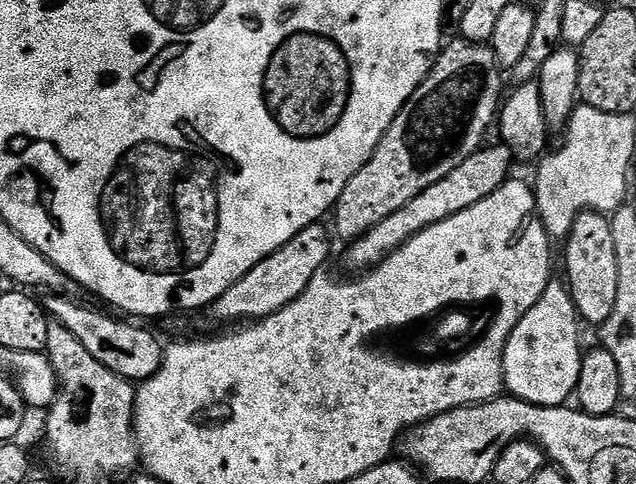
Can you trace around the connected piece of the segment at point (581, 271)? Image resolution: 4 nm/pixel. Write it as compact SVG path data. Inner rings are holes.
M584 211L577 216L572 230L565 239L565 245L567 245L563 250L563 262L567 265L565 282L570 287L576 312L586 325L588 322L595 328L602 328L605 320L613 316L613 308L617 305L619 265L611 218L606 213Z

